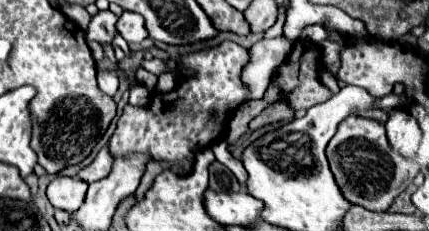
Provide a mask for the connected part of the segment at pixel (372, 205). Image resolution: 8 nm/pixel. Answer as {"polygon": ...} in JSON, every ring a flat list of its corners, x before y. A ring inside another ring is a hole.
{"polygon":[[355,115,343,119,327,145,327,161,341,195,351,205,361,205,369,211,387,211,393,199,407,187,409,163,397,151,391,151,385,127,371,119]]}

